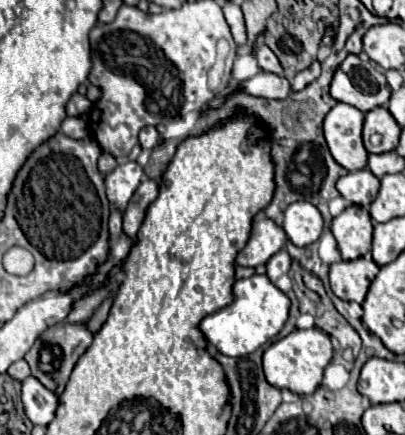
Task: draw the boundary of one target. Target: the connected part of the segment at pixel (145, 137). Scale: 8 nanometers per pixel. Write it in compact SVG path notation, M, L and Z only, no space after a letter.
M146 127L146 129L140 131L140 145L142 145L142 149L152 149L158 141L160 141L160 135L158 135L156 127Z

